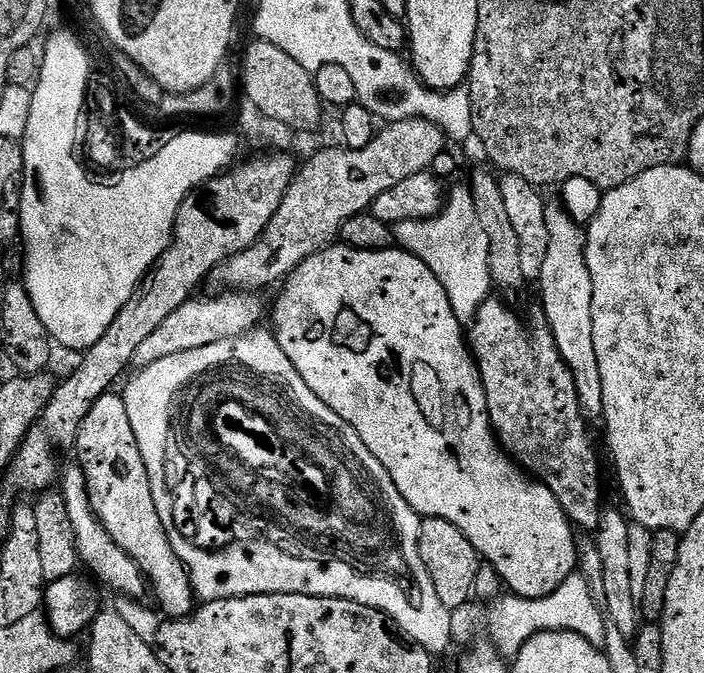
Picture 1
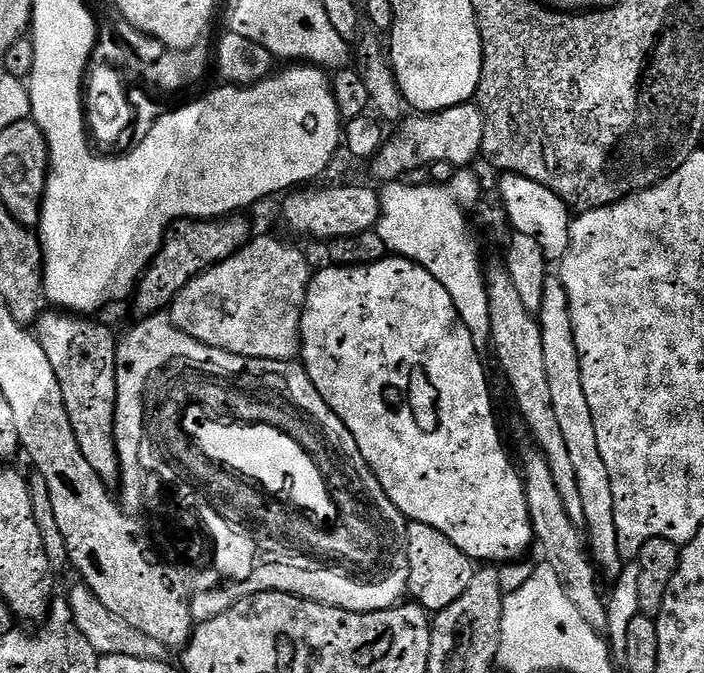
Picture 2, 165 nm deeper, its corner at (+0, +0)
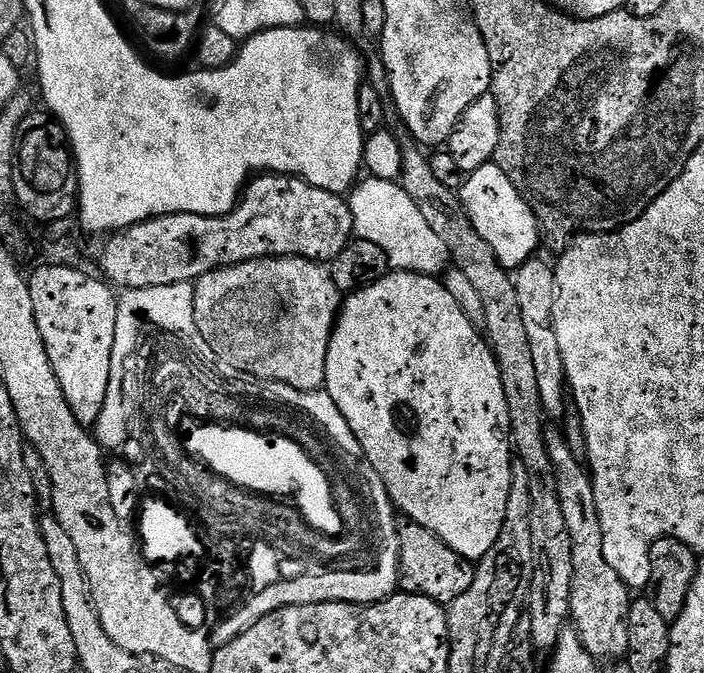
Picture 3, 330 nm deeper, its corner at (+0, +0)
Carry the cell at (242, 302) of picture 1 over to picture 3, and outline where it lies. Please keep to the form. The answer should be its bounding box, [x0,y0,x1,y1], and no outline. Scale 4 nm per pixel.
[194,256,342,392]

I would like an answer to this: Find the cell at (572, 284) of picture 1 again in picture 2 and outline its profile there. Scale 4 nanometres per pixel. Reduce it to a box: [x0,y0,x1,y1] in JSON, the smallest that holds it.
[538,278,626,582]

